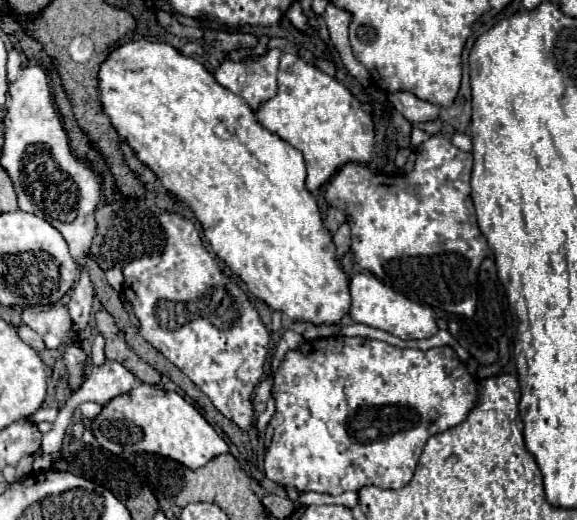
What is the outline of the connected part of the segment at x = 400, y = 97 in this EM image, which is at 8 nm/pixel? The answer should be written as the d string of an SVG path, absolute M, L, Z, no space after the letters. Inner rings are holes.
M408 91L388 93L388 99L394 105L394 109L398 109L412 123L424 123L438 115L438 105L430 105L428 101L422 101Z

